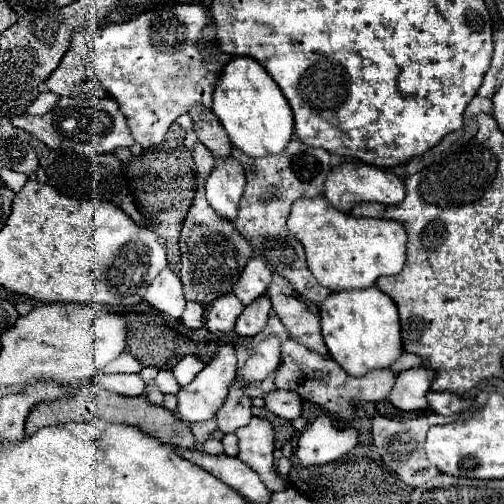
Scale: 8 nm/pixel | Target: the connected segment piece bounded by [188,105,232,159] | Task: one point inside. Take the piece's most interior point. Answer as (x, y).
(209, 130)

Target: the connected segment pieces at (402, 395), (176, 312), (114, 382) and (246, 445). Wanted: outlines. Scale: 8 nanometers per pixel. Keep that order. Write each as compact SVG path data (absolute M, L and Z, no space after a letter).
M414 367L396 375L396 383L390 391L390 403L402 411L422 411L426 407L426 393L434 371L426 367Z
M164 269L160 275L156 275L156 279L146 291L146 301L158 311L174 319L180 319L186 299L184 299L182 281L178 279L178 275L172 273L170 269Z
M118 373L118 375L100 375L98 383L118 395L142 395L146 383L140 379L140 375L126 375L126 373Z
M252 417L252 421L246 425L246 427L240 427L236 431L238 435L238 441L240 441L240 461L244 461L246 465L250 465L258 475L260 479L264 481L264 485L270 489L270 491L282 491L286 489L286 479L274 471L274 429L272 425L266 421L266 419L260 419L260 417Z

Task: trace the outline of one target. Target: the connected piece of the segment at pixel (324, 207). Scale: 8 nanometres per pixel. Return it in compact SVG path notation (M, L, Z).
M324 195L296 199L288 227L306 249L312 275L330 291L372 287L382 275L398 275L406 261L406 231L398 221L354 217L330 207Z

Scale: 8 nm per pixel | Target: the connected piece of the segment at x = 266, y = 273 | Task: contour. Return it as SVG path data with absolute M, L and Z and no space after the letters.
M252 257L238 283L234 285L234 293L238 295L238 299L244 303L244 305L250 305L256 297L264 295L266 289L268 289L268 283L272 281L272 271L270 267L260 259L260 257Z

